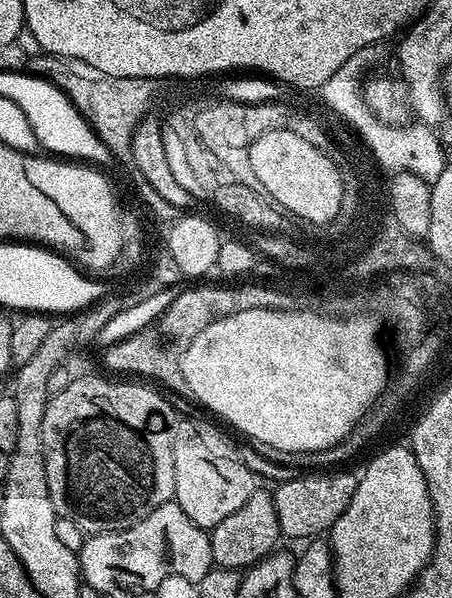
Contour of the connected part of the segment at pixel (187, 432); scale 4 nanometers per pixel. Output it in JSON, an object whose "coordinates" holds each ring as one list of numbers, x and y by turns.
{"coordinates":[[182,420,173,444,175,459,174,498,179,508,199,528,212,531,227,515,239,511,259,485,249,465,237,454,237,449,209,421]]}

